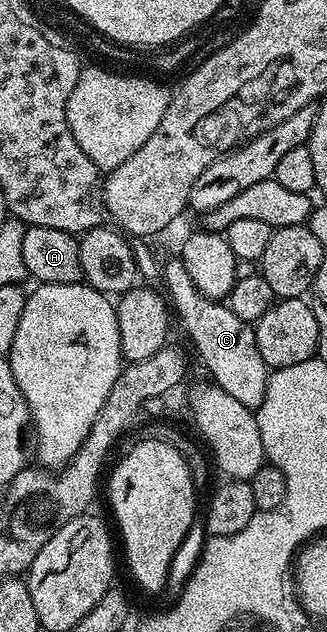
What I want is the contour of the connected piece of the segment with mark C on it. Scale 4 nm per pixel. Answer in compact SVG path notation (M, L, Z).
M175 257L168 263L162 264L161 283L167 286L166 294L169 296L170 306L178 322L179 319L183 322L188 337L195 342L195 351L199 354L204 369L212 375L208 376L215 386L225 389L225 393L241 401L241 405L257 409L265 397L269 369L261 357L261 352L257 350L254 326L241 321L237 313L228 309L226 302L216 301L202 295L197 285L193 285L193 281L190 280L182 258Z

